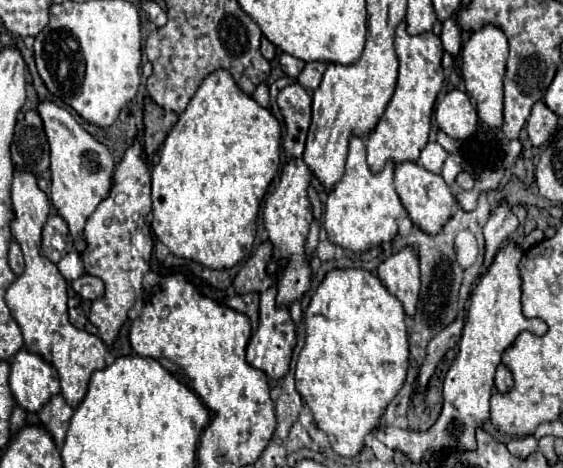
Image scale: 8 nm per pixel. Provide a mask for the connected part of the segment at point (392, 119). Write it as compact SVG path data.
M400 22L396 28L396 54L400 60L398 84L392 100L386 106L376 128L366 136L366 150L368 150L368 166L372 172L380 172L386 160L400 162L416 162L422 148L428 144L430 134L430 118L434 110L436 96L444 82L444 68L442 68L442 40L434 32L424 32L410 36L406 30L406 22Z

